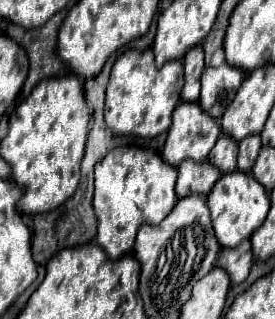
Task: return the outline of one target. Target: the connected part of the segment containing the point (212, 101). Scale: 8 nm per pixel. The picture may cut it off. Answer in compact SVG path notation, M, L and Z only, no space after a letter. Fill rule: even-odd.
M223 63L221 67L207 67L201 77L201 97L199 105L209 115L215 115L219 119L227 105L231 105L233 97L237 95L237 89L243 83L245 73L237 67L231 67Z

